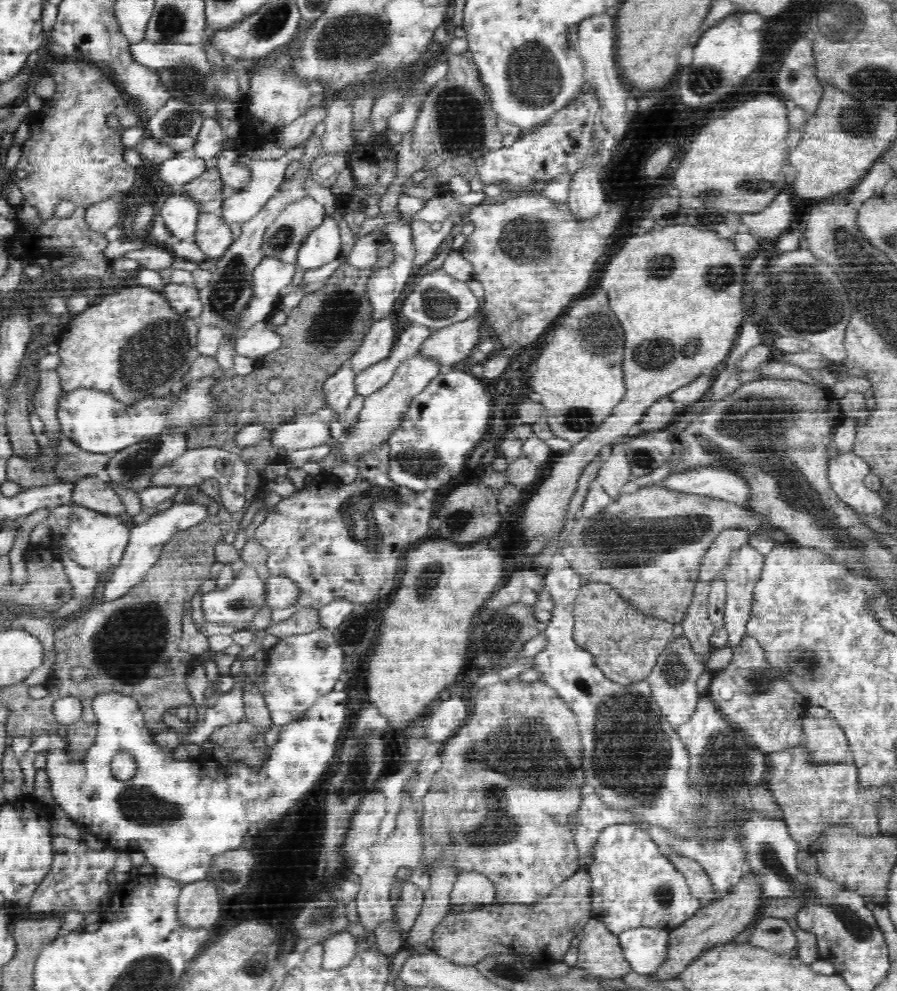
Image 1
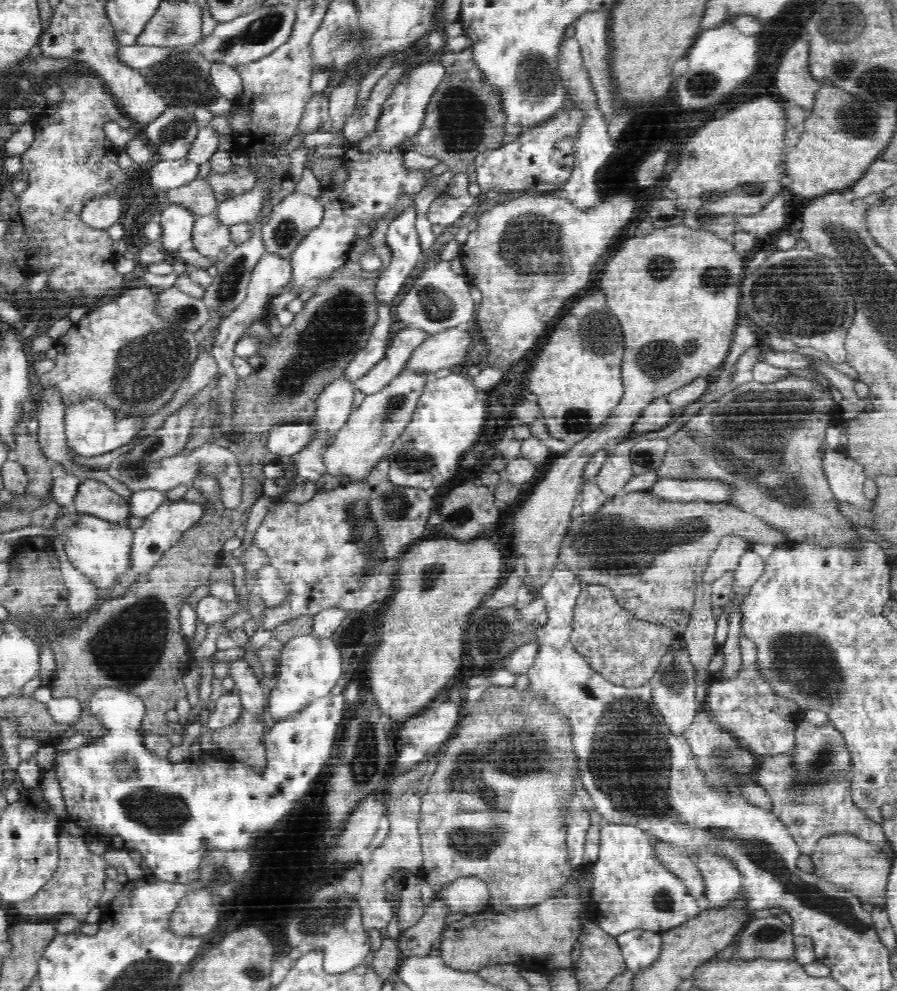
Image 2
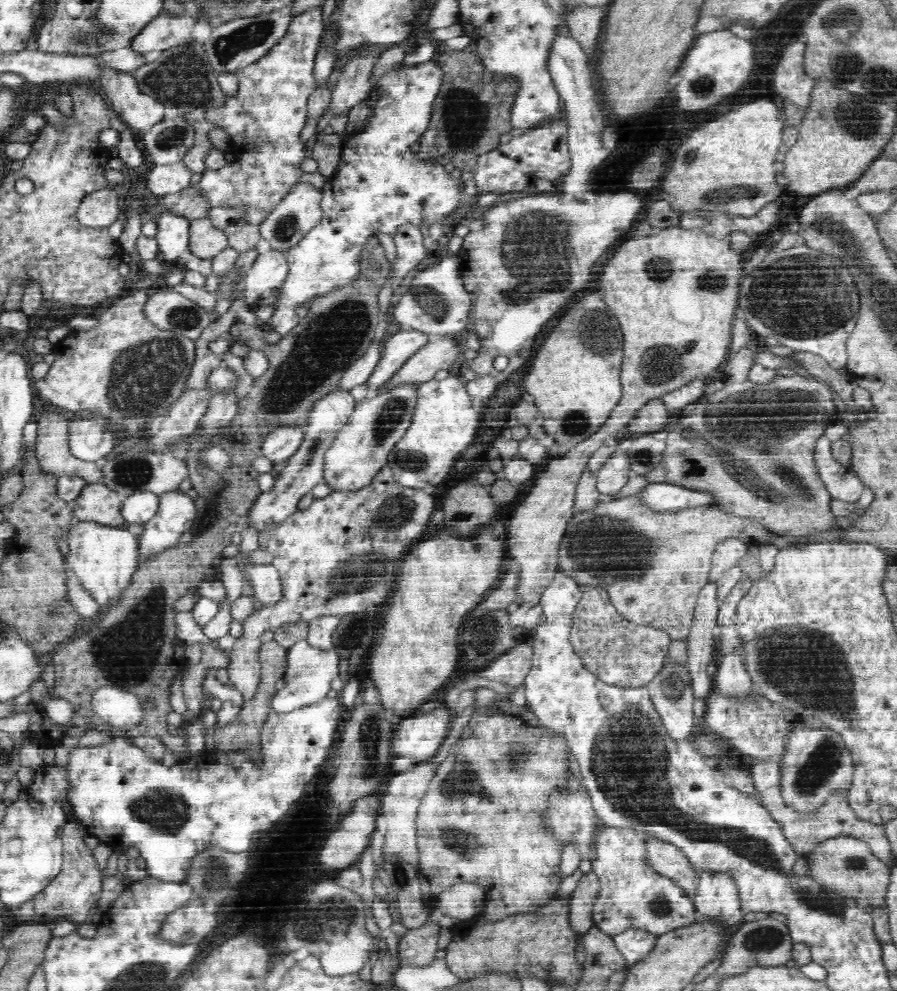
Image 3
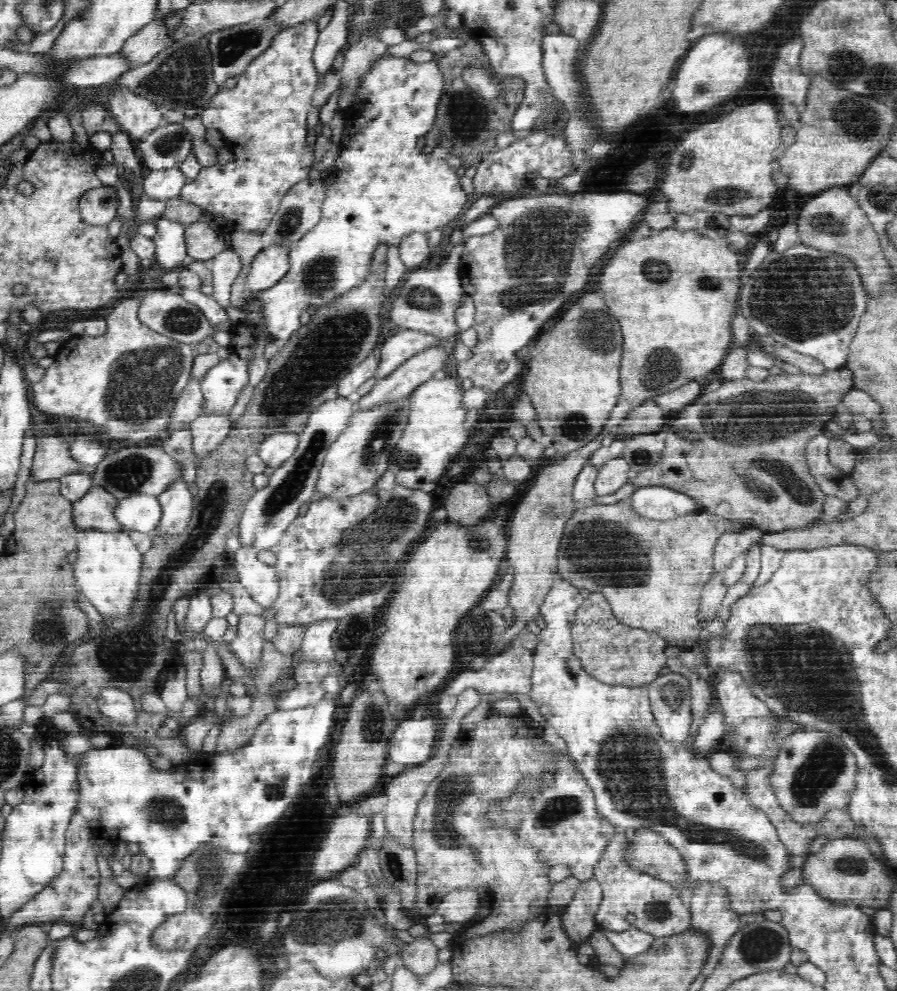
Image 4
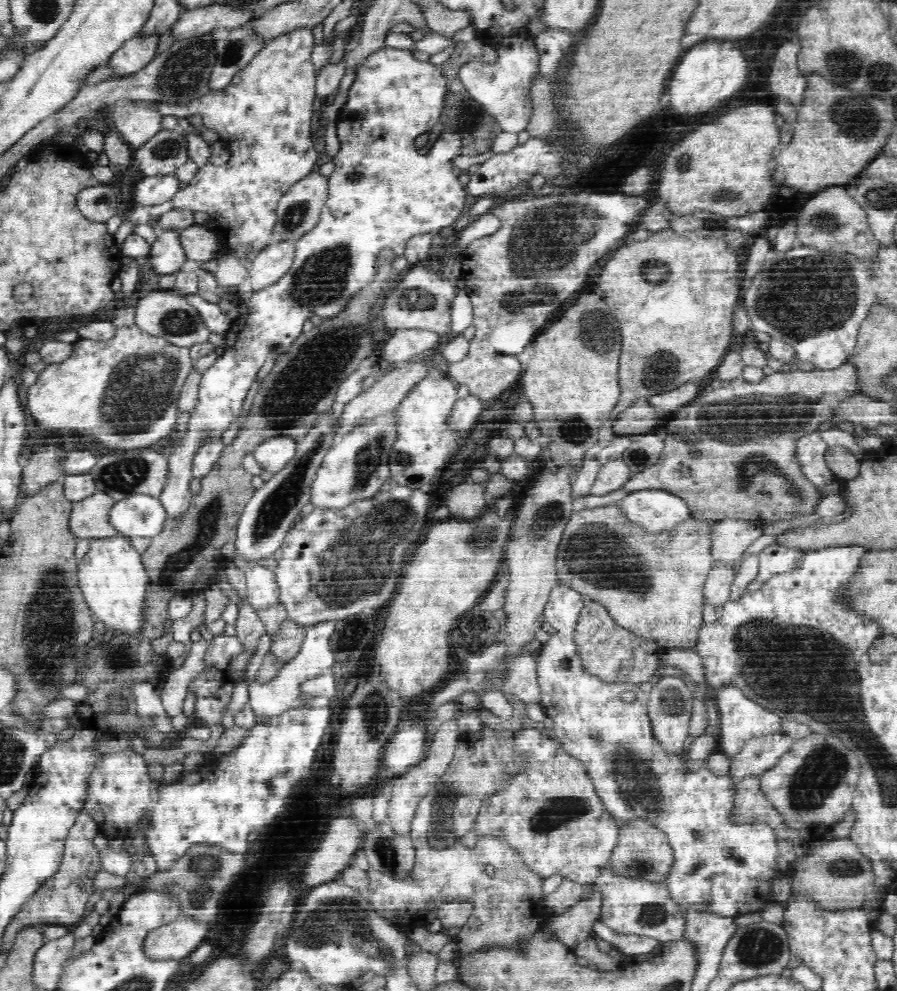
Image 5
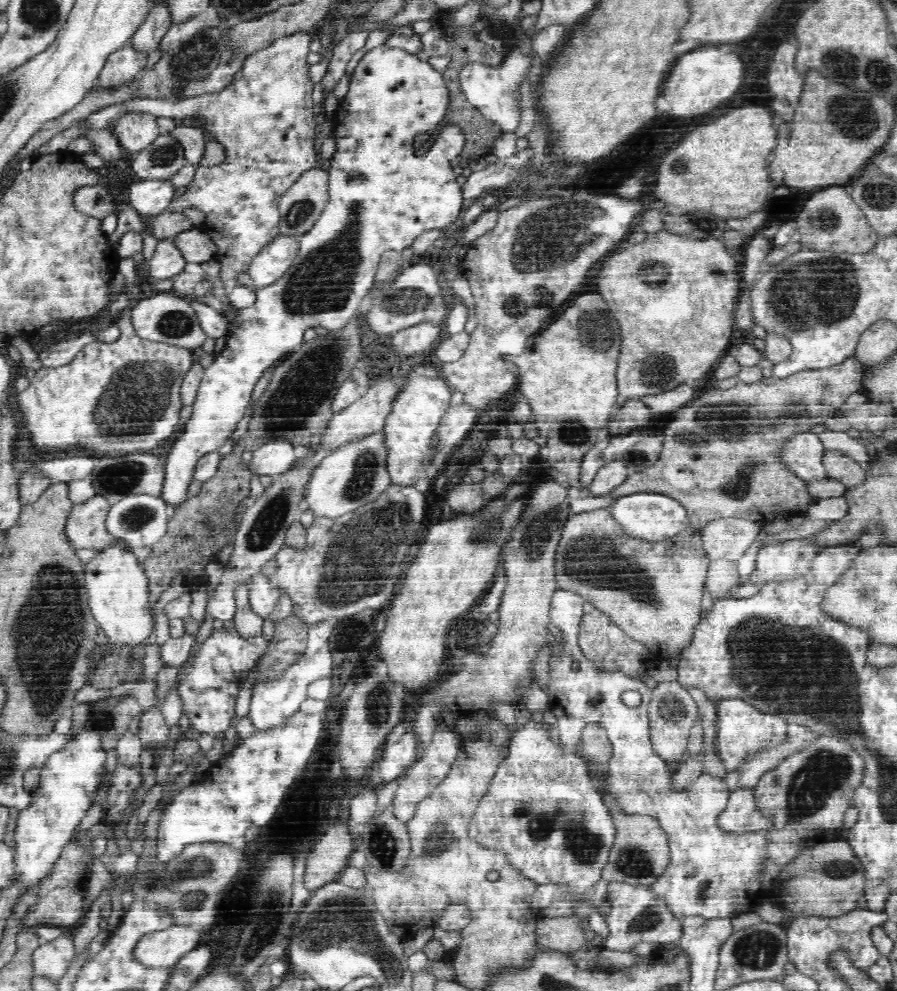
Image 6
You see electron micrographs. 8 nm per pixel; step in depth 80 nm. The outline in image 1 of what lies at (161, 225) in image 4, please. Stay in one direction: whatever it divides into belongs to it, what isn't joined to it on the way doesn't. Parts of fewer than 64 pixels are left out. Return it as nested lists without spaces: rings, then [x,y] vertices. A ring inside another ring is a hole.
[[[181,190],[174,191],[163,204],[161,217],[168,227],[169,238],[184,240],[188,236],[195,236],[197,220],[201,215],[199,202]]]

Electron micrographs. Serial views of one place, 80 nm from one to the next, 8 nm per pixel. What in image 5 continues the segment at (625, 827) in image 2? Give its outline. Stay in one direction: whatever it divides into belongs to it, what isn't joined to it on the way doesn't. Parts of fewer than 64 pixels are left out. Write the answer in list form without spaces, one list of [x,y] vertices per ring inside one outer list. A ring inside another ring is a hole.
[[[607,865],[602,868],[601,876],[596,878],[596,882],[603,895],[603,904],[601,907],[600,921],[606,926],[615,930],[618,934],[635,934],[636,936],[646,936],[654,938],[659,942],[668,942],[668,940],[683,939],[683,932],[686,929],[685,913],[680,911],[675,900],[671,898],[671,892],[660,882],[648,882],[644,878],[628,878],[616,872],[615,868]]]

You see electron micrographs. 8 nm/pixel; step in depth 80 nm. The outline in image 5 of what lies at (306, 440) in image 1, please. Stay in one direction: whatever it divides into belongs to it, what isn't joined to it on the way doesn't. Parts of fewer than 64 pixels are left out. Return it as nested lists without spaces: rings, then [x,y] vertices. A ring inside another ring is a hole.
[[[274,436],[259,444],[253,455],[263,470],[271,473],[280,472],[294,458],[297,440],[289,436]]]

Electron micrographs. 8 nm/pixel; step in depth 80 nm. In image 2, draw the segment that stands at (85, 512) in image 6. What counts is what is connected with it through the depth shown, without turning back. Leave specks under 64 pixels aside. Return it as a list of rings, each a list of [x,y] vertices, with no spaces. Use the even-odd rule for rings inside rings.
[[[90,478],[82,482],[73,507],[88,514],[98,515],[102,519],[110,519],[112,522],[126,523],[130,517],[128,502],[98,479]]]

